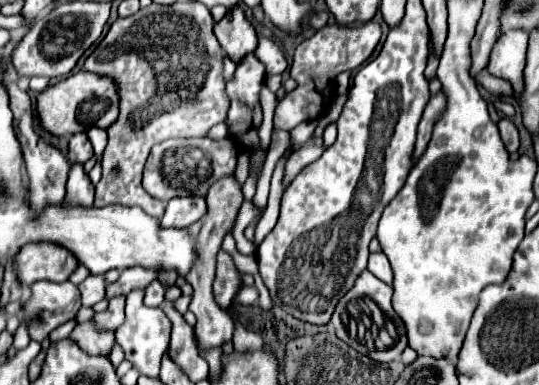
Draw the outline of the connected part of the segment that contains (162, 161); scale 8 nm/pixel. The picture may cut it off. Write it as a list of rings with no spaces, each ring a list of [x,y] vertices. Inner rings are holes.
[[[208,137],[166,139],[152,147],[144,167],[142,185],[146,191],[150,191],[154,199],[160,199],[160,201],[170,201],[174,197],[186,197],[186,195],[204,197],[214,181],[234,173],[236,157],[238,157],[238,145],[230,137],[224,137],[220,141],[214,141]]]

